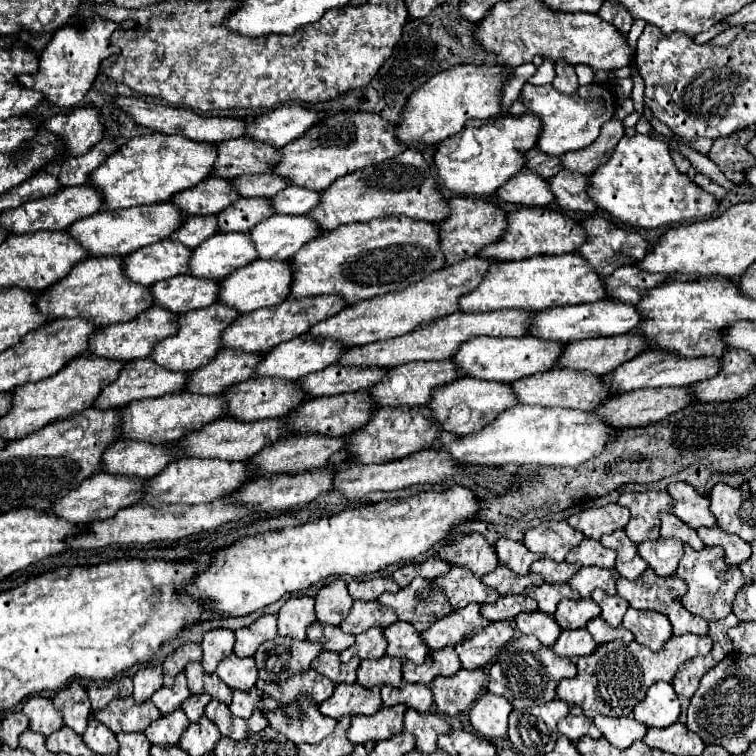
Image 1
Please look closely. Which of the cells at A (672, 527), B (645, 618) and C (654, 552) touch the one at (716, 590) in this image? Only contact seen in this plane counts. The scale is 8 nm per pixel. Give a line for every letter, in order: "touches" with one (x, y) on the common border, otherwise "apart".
A: touches (693, 548)
B: apart
C: touches (680, 559)

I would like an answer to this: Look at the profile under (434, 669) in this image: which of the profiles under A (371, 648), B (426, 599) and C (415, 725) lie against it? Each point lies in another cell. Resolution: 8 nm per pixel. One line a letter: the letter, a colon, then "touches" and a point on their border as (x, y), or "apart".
A: apart
B: apart
C: apart

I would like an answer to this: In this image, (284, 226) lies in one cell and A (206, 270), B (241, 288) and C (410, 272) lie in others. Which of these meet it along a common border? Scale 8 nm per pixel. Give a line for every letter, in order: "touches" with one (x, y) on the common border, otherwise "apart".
A: touches (254, 245)
B: touches (275, 258)
C: touches (305, 244)

